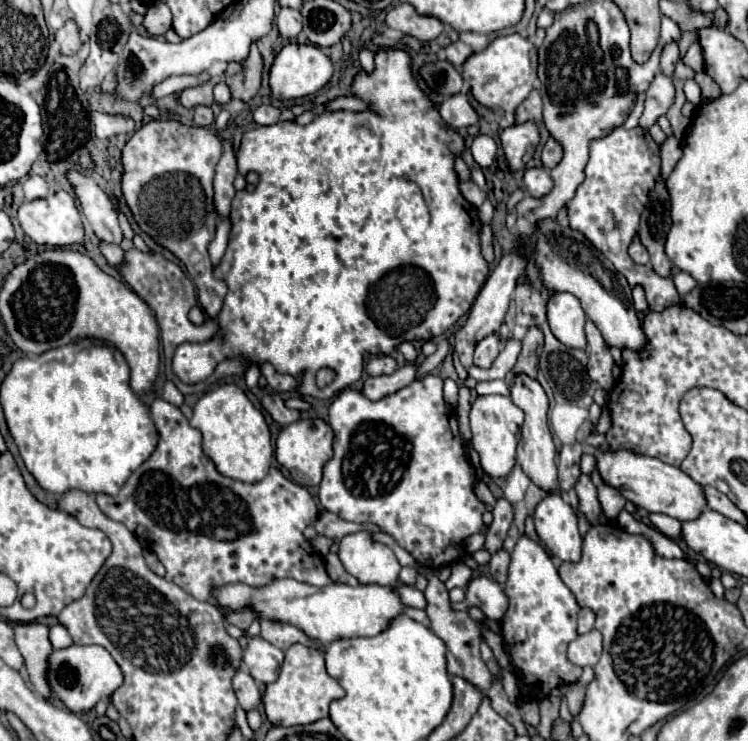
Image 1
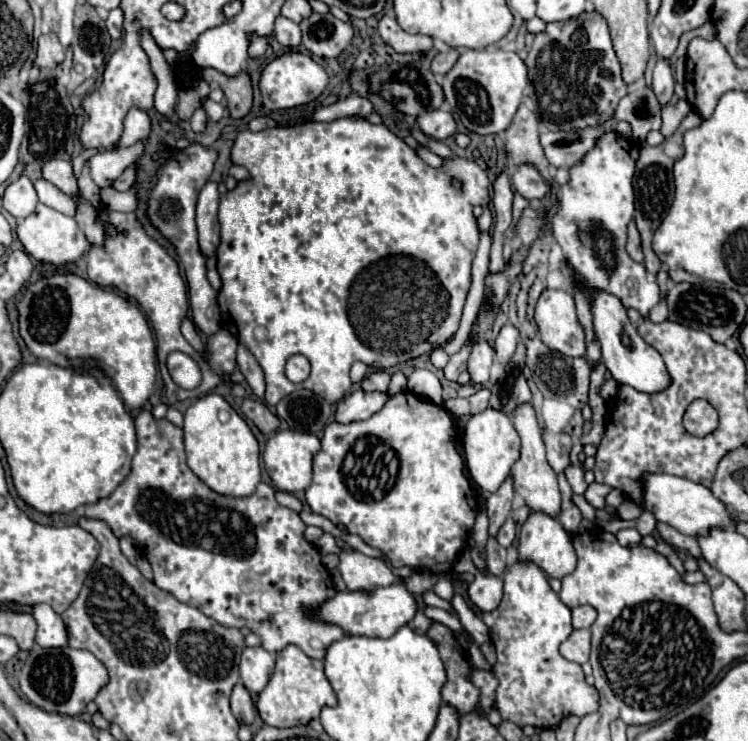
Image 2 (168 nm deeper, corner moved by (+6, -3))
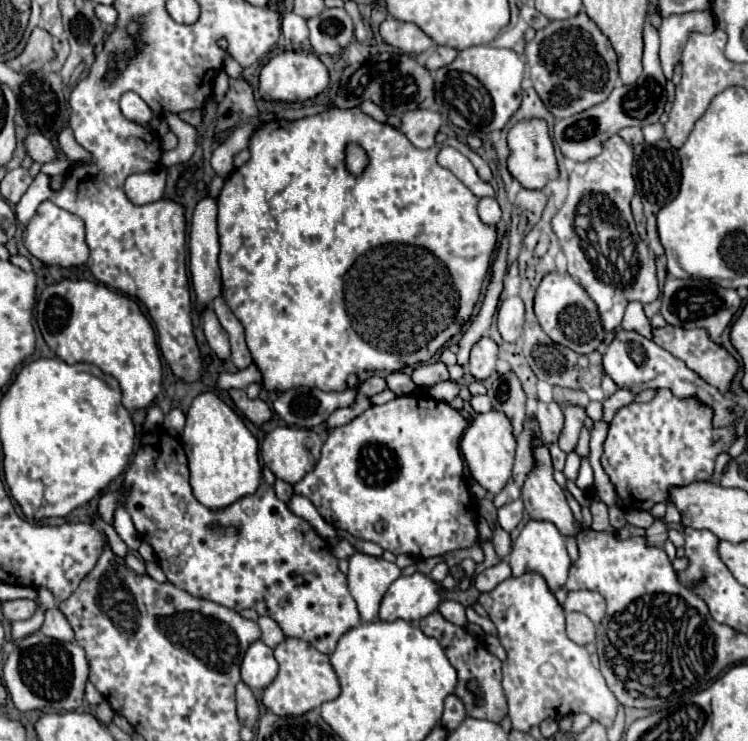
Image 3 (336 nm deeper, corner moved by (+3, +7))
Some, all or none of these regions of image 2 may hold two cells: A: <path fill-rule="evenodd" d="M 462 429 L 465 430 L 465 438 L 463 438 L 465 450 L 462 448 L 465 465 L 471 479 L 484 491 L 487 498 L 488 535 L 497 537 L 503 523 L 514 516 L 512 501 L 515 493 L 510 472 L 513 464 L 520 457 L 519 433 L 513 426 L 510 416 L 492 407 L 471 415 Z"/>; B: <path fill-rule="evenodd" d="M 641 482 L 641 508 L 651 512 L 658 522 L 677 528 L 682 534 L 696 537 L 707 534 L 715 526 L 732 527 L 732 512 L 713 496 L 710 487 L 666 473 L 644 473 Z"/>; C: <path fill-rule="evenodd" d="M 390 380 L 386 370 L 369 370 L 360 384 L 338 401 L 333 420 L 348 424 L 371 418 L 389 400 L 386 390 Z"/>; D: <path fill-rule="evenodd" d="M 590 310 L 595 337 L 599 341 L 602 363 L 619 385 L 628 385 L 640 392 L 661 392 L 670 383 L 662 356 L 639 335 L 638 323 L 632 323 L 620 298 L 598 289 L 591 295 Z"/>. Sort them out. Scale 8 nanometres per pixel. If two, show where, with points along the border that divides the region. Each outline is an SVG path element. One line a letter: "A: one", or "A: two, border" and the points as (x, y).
A: two, border (509, 477), (495, 491), (485, 493)
B: one
C: two, border (357, 385), (366, 391), (380, 390), (385, 392)
D: one

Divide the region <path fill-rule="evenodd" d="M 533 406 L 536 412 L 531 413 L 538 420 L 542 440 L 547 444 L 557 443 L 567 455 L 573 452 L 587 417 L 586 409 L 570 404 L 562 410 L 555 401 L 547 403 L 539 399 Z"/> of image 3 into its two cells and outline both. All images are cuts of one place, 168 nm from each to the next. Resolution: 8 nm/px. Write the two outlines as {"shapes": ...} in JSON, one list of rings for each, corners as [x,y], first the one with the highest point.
{"shapes":[[[[537,399],[533,406],[536,406],[536,412],[532,411],[533,417],[538,420],[541,436],[545,443],[557,443],[560,437],[560,431],[564,427],[564,413],[557,402],[543,402]]],[[[570,404],[563,409],[564,413],[564,427],[560,431],[560,437],[558,438],[557,445],[567,455],[573,452],[576,448],[576,444],[579,441],[582,427],[584,426],[584,420],[586,420],[586,409],[582,406],[575,406]]]]}

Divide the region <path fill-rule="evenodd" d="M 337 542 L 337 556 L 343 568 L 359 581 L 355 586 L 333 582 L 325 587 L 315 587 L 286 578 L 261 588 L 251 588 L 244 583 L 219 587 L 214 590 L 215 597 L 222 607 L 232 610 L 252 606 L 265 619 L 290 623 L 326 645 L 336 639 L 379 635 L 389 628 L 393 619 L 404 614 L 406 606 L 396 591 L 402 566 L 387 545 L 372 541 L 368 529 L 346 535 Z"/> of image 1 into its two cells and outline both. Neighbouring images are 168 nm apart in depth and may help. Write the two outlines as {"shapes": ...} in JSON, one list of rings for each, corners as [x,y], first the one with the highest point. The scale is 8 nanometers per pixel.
{"shapes":[[[[368,529],[346,535],[337,542],[337,556],[343,568],[359,584],[398,584],[401,564],[387,545],[372,541]]],[[[278,579],[266,587],[251,588],[244,583],[235,583],[214,590],[222,607],[239,610],[252,606],[265,619],[290,623],[305,632],[308,637],[323,644],[336,639],[372,637],[387,630],[391,621],[404,614],[405,604],[394,585],[357,584],[333,582],[325,587],[300,583],[295,579]]]]}

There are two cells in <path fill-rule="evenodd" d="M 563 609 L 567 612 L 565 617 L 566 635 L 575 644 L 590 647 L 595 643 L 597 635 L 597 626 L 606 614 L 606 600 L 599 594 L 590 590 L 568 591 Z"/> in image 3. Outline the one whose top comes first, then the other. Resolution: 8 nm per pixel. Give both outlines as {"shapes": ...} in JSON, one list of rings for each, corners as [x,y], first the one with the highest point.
{"shapes":[[[[590,590],[568,591],[563,609],[566,612],[581,612],[588,616],[594,625],[599,626],[606,614],[606,600],[599,594]]],[[[567,612],[565,617],[566,635],[575,644],[590,647],[595,643],[597,626],[581,612]]]]}

